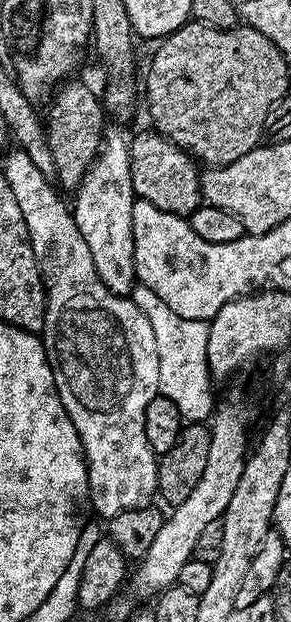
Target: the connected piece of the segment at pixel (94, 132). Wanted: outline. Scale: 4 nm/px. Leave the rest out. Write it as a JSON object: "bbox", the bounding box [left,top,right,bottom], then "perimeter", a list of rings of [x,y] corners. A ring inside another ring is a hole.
{"bbox":[46,82,106,189],"perimeter":[[[61,82],[55,88],[56,96],[48,107],[48,119],[46,115],[46,134],[50,145],[50,157],[54,157],[56,179],[61,188],[69,189],[80,186],[82,177],[88,172],[89,165],[100,149],[102,132],[106,127],[106,112],[101,96],[97,92],[95,95],[84,83],[72,82]]]}

